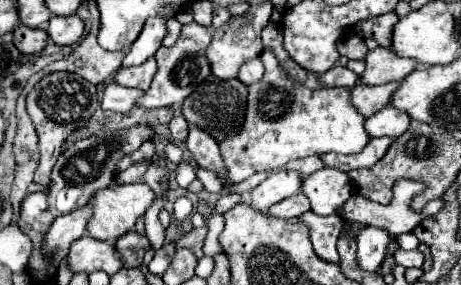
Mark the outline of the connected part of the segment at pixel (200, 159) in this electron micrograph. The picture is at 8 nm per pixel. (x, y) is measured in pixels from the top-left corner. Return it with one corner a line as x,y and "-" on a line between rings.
189,125
189,135
187,135
185,143
187,143
187,149
193,155
193,161
199,167
211,169
213,173
217,173
217,177
221,179
221,183
225,187
231,187
231,183
225,177
225,167
223,167
223,161
221,161
219,145
217,145
217,141
213,141
213,137
209,137
209,133

